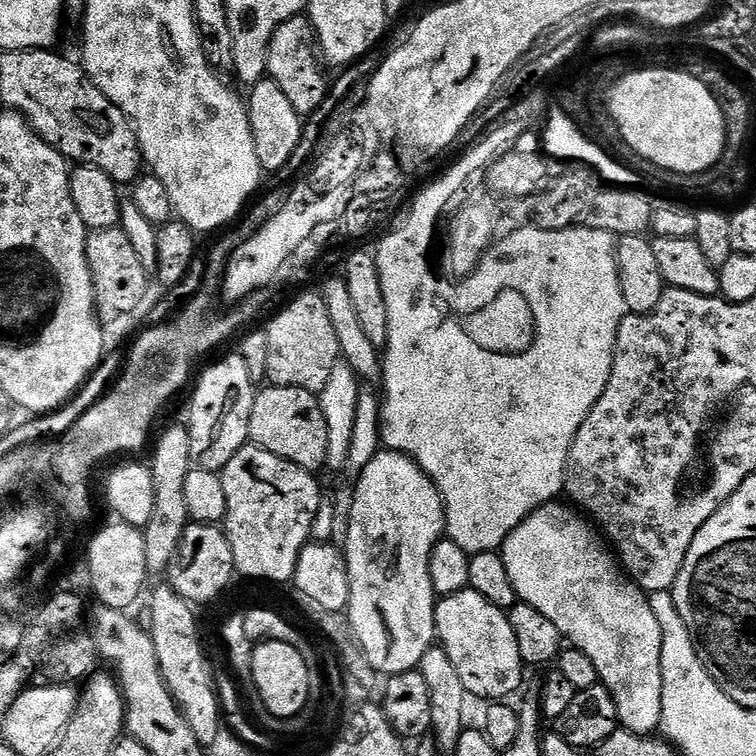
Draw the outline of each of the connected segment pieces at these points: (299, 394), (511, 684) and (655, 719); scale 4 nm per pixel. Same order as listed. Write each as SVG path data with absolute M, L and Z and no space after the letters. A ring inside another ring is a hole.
M261 387L254 398L248 439L262 450L270 450L270 454L278 454L278 458L286 458L286 462L294 462L294 466L302 466L313 474L319 473L319 468L323 469L327 462L326 417L322 414L319 395L301 388Z
M465 590L445 596L436 601L436 640L439 647L450 654L450 662L454 662L454 670L458 670L458 678L462 678L462 686L469 697L481 696L484 702L500 702L512 698L524 680L526 665L522 654L518 654L518 638L514 638L514 626L510 626L508 613L498 606L490 606L482 594Z
M560 503L544 504L538 510L534 510L505 538L502 555L506 562L506 571L510 574L510 582L514 582L514 590L523 603L534 606L534 610L539 610L541 614L546 614L546 618L550 618L550 622L554 622L554 626L558 626L561 637L571 647L582 650L582 654L586 654L586 658L590 658L594 662L600 675L600 683L610 690L610 694L614 698L614 706L618 710L619 727L630 730L639 736L651 736L659 729L662 718L662 626L658 626L658 618L654 618L649 593L645 592L643 588L639 588L632 581L631 576L624 571L615 551L610 547L609 541L575 507L569 506L567 503L564 503L565 505Z

